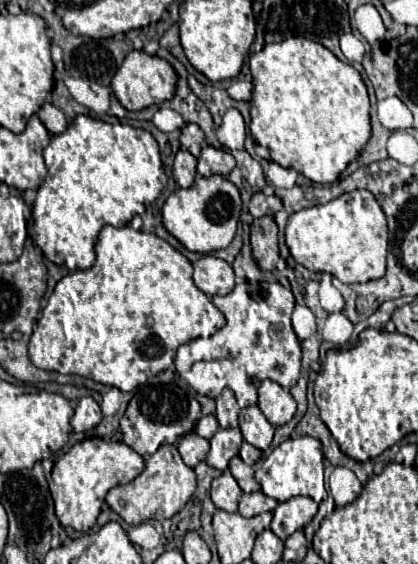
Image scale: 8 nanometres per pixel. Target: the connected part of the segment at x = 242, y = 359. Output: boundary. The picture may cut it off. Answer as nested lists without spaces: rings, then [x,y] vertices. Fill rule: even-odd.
[[[239,282],[231,294],[213,296],[213,304],[225,314],[227,324],[211,338],[191,340],[179,346],[175,356],[177,374],[195,392],[217,398],[219,392],[229,386],[235,392],[239,406],[247,408],[257,404],[257,388],[265,378],[275,380],[283,388],[291,388],[298,381],[301,370],[301,342],[291,328],[291,312],[295,306],[291,290],[283,288],[279,282],[261,282],[259,286]]]

